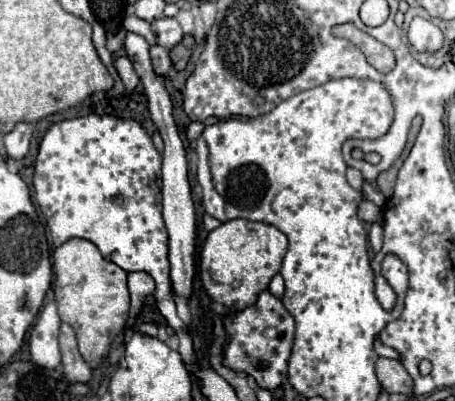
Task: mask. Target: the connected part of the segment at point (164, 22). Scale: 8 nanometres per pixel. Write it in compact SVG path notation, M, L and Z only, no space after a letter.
M162 17L156 23L152 23L152 31L158 39L158 45L162 45L164 49L172 49L184 37L180 23L176 19L170 19L170 17Z

